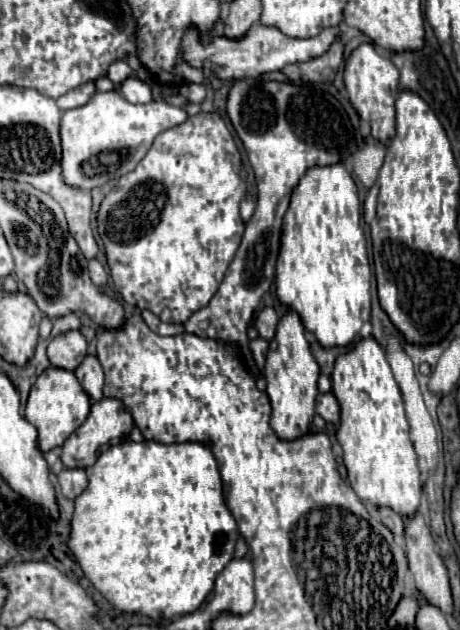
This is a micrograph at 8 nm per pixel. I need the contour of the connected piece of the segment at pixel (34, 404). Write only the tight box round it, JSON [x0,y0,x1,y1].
[25,366,91,452]

